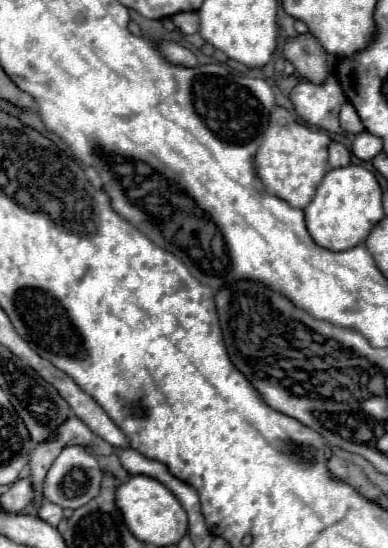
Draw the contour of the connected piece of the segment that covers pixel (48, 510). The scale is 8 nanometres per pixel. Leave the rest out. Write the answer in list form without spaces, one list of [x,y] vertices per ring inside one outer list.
[[[43,503],[43,507],[39,509],[39,517],[43,521],[47,521],[49,525],[57,527],[59,521],[63,519],[63,509],[59,509],[59,505],[55,505],[55,503]]]

